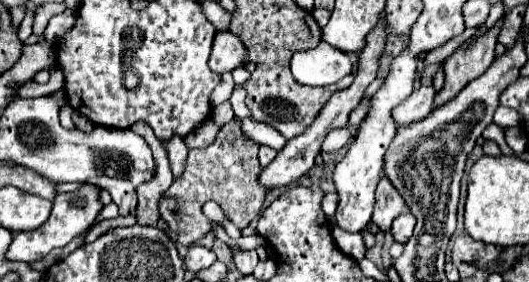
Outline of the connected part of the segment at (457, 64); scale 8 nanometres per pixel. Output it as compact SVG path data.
M503 19L497 23L497 27L489 29L483 37L479 37L473 47L469 49L457 49L443 65L445 69L445 85L443 89L435 95L433 109L445 105L453 97L457 97L459 91L463 91L469 81L481 77L489 65L495 59L495 45L497 45L497 35L499 35L499 25Z

